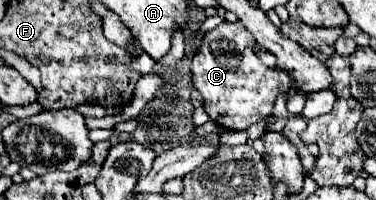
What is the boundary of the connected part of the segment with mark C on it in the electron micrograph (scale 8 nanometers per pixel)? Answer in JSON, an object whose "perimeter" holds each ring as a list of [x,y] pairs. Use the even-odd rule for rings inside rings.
{"perimeter":[[[223,21],[203,37],[199,51],[191,61],[193,87],[203,95],[205,111],[209,117],[225,129],[249,129],[251,123],[267,117],[277,95],[289,89],[289,75],[285,71],[263,65],[253,51],[253,43],[255,37],[251,37],[241,21]]]}

